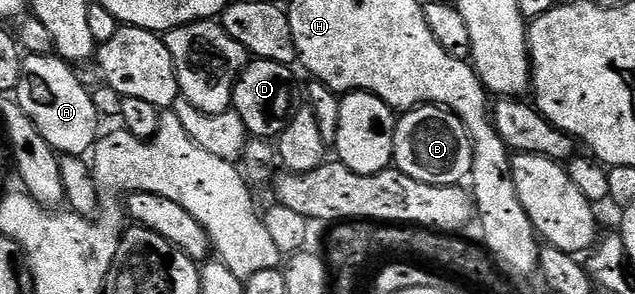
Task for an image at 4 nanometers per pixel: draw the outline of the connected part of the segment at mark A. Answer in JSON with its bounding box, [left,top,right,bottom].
[18,54,99,155]

